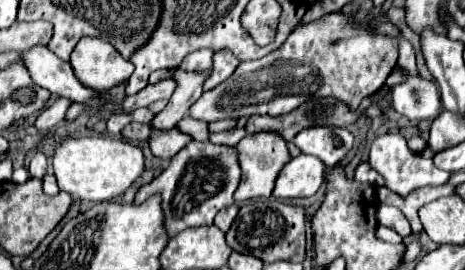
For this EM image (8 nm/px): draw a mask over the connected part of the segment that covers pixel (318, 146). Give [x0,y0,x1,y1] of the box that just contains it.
[294,127,354,167]

